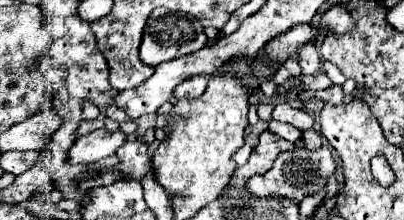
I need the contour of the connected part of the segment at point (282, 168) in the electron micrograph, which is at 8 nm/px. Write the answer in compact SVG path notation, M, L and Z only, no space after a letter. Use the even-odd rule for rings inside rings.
M293 146L293 150L279 154L275 160L275 166L263 174L263 176L253 176L247 180L247 188L253 196L267 198L267 196L277 196L277 198L289 198L293 202L301 202L305 196L311 196L319 192L327 182L325 178L335 172L335 160L331 156L329 148L321 148L315 152L307 152L305 148Z

